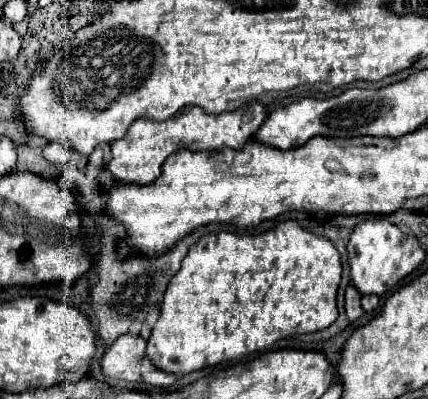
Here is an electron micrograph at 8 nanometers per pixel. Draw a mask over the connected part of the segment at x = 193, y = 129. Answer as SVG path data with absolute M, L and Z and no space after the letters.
M246 104L246 108L238 108L238 112L222 112L218 116L210 116L206 112L202 112L198 106L186 106L182 108L180 112L176 112L170 120L150 120L150 118L142 118L142 120L136 120L126 136L122 140L116 140L112 144L112 160L106 164L106 170L114 174L116 180L120 182L128 182L128 184L150 184L152 180L158 178L160 174L160 166L162 162L176 150L180 148L186 148L186 150L192 150L192 152L198 152L198 150L220 150L224 146L228 148L242 148L244 142L248 142L256 132L258 128L262 126L262 122L266 120L266 106L264 104Z

